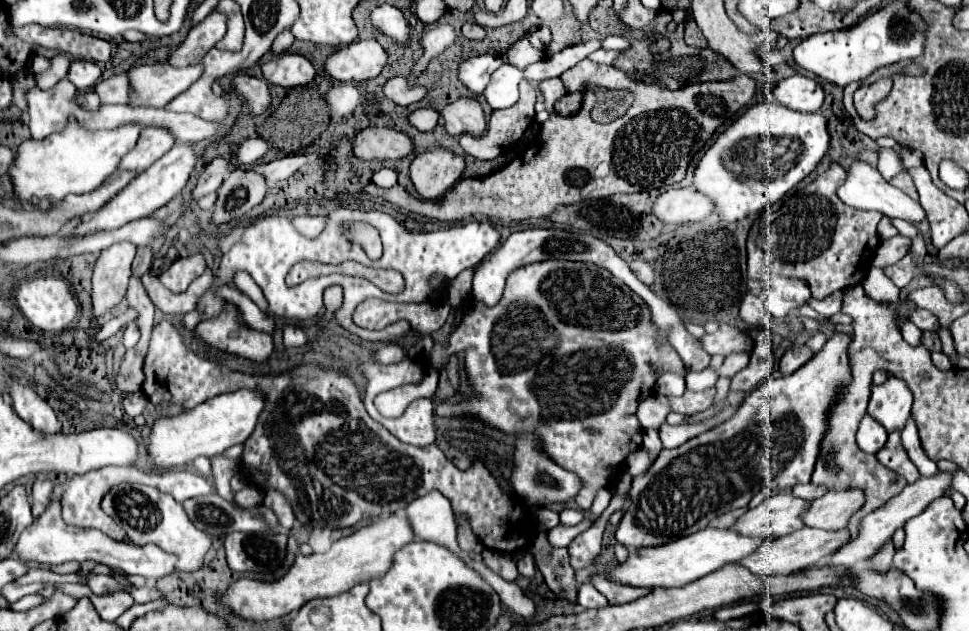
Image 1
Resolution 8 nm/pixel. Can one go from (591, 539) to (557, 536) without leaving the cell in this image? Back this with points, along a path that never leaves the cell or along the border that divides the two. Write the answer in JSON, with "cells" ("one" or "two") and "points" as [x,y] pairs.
{"cells":"two","points":[[568,548],[569,543],[577,535],[580,535],[590,527],[591,522]]}

